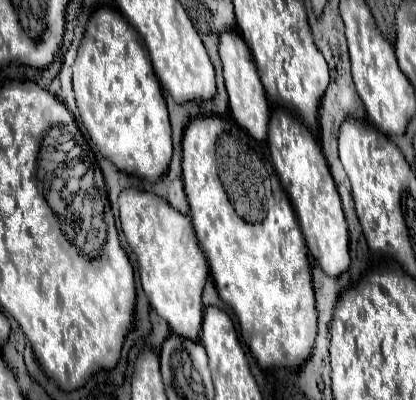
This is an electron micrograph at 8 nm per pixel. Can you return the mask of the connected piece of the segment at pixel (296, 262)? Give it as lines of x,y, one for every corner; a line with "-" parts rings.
197,117
187,125
183,133
183,183
185,183
187,201
191,207
191,221
193,221
199,245
209,261
215,287
221,299
235,311
239,319
241,335
245,343
249,345
253,357
261,365
261,369
265,371
281,369
281,367
297,369
311,355
315,333
317,333
317,309
315,309
315,297
313,297
313,285
311,285
307,245
301,235
295,211
283,189
271,189
273,195
271,195
269,215
261,223
257,223
257,227
253,223
243,221
235,213
219,181
217,163
215,163
215,147
223,131
225,131
225,121
221,117

